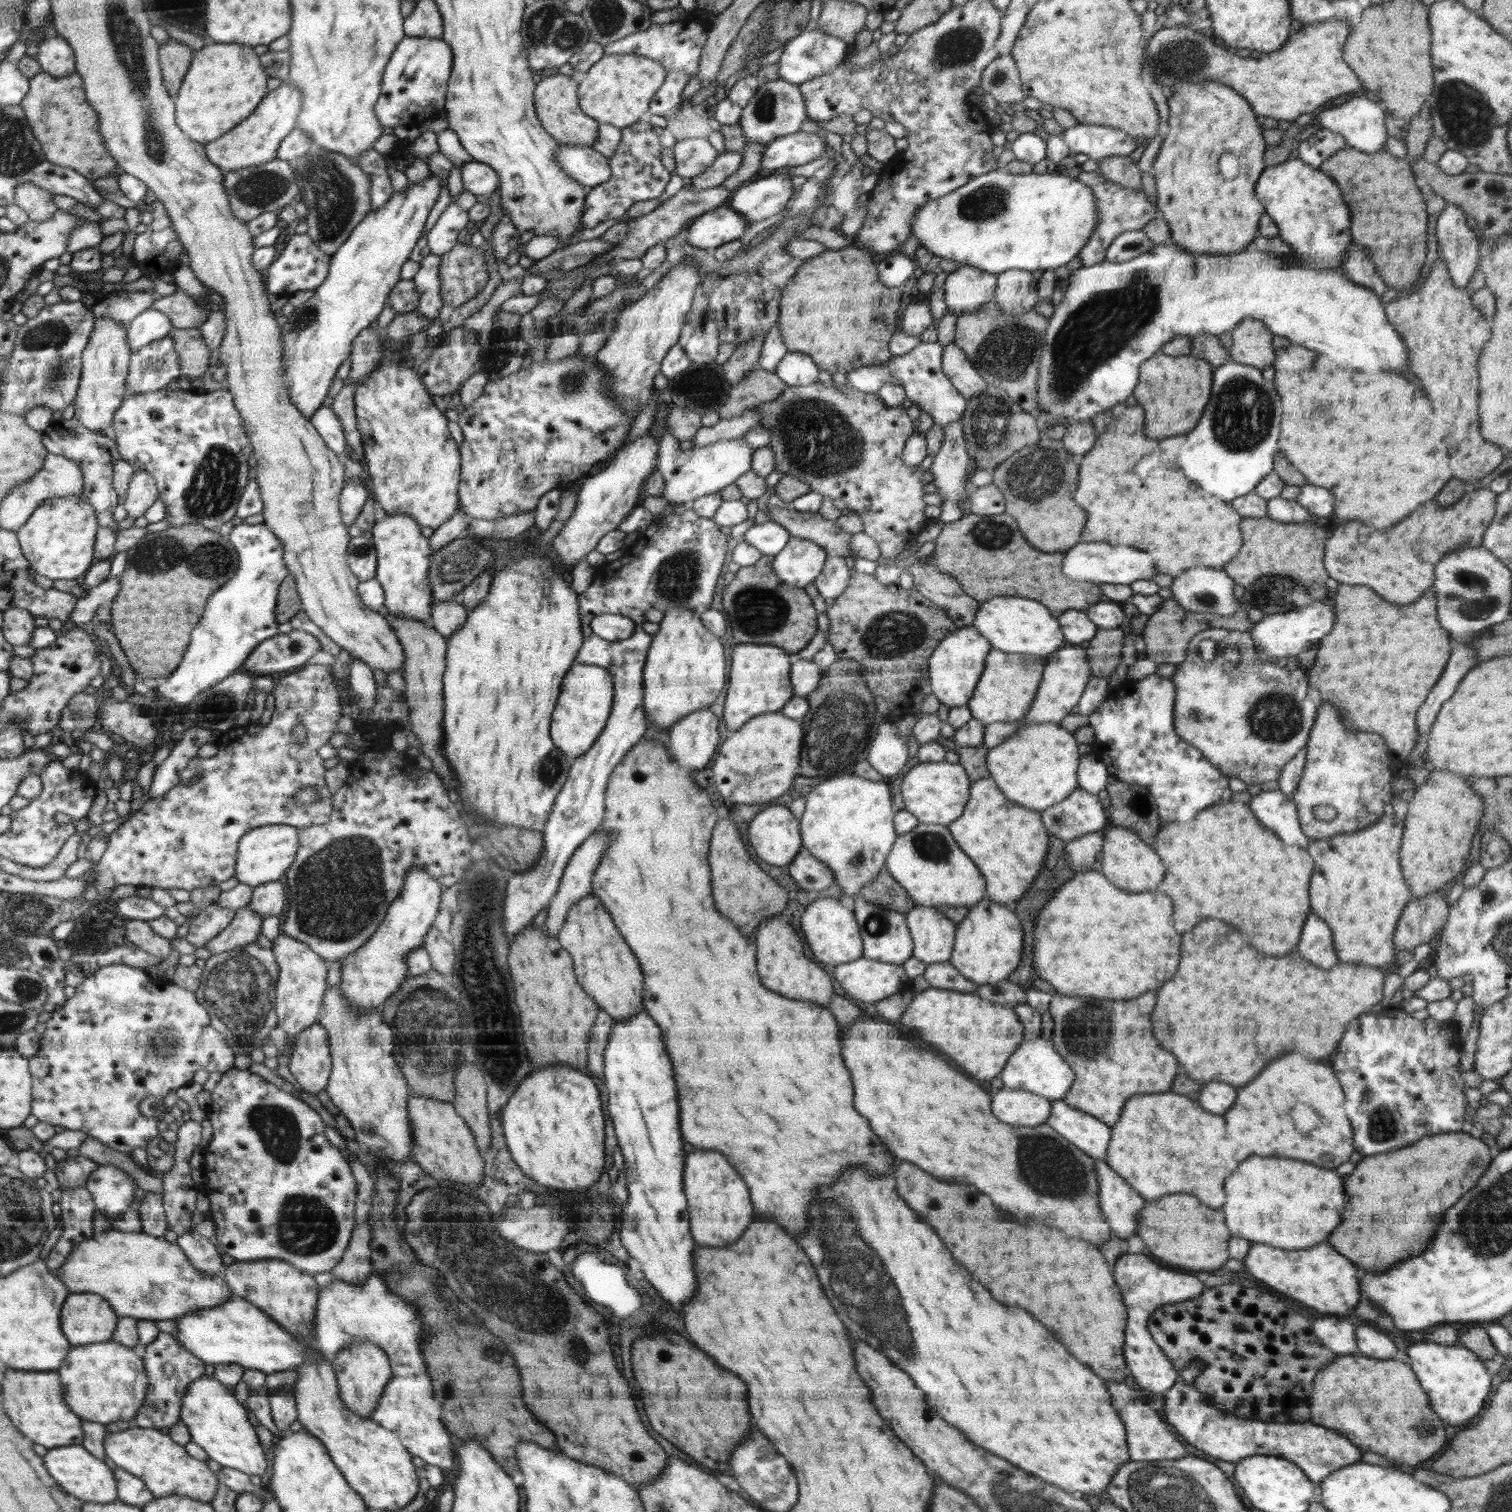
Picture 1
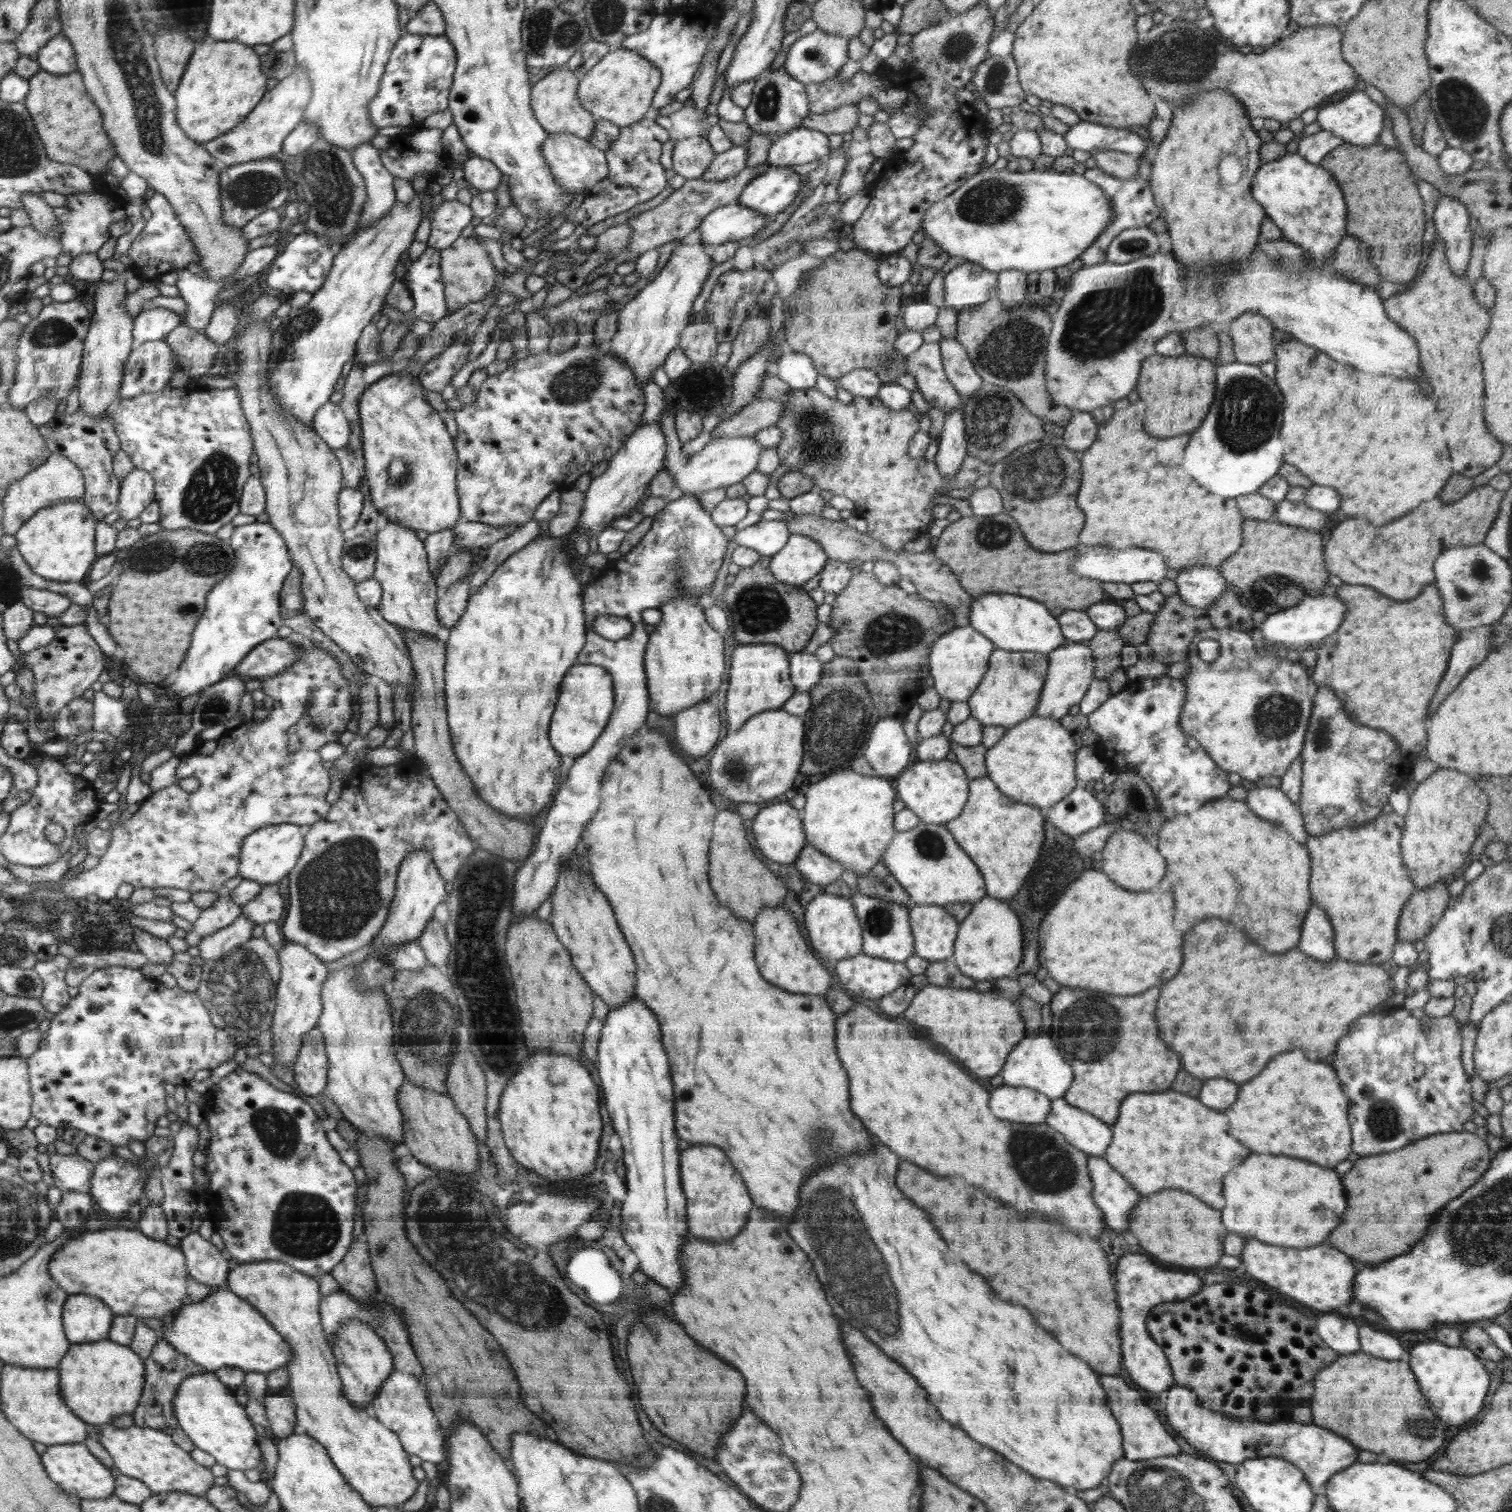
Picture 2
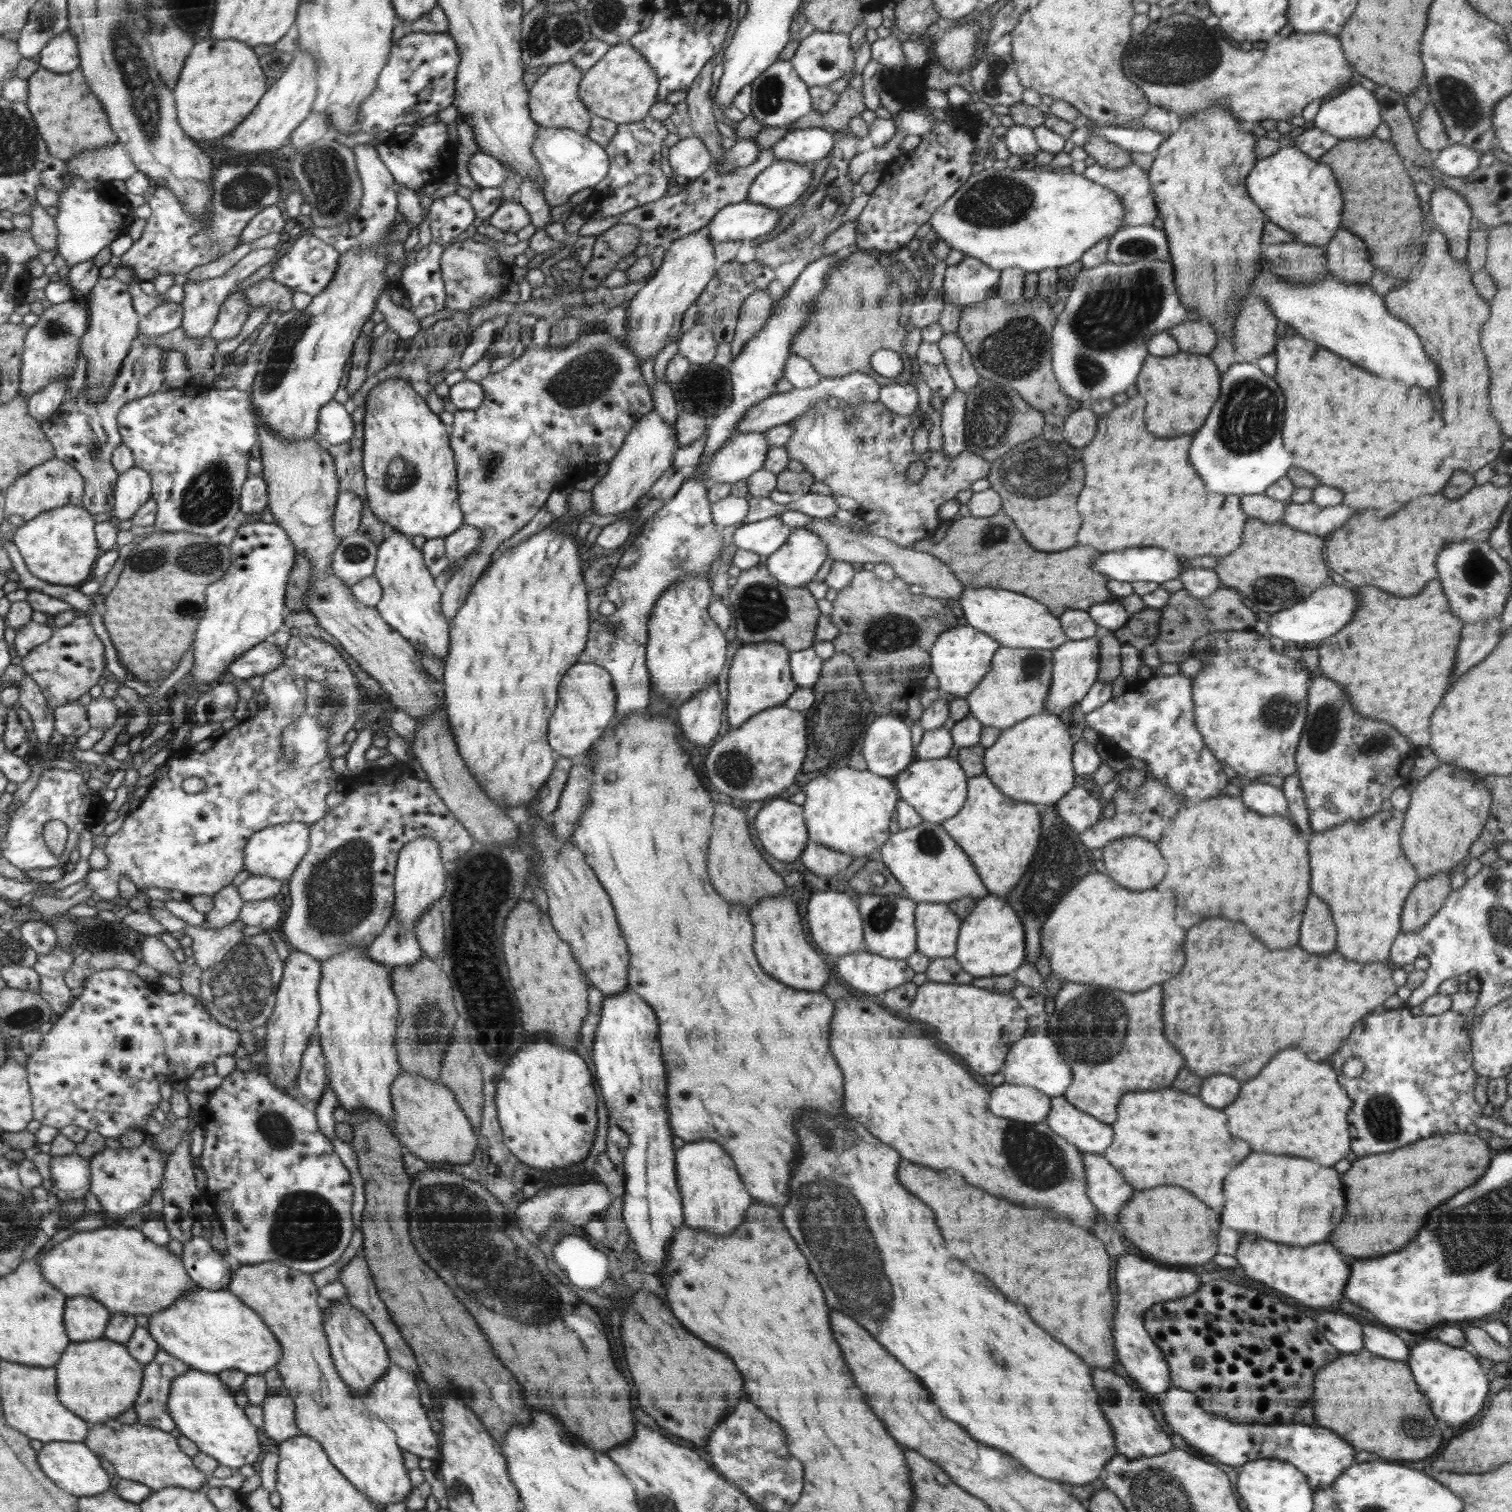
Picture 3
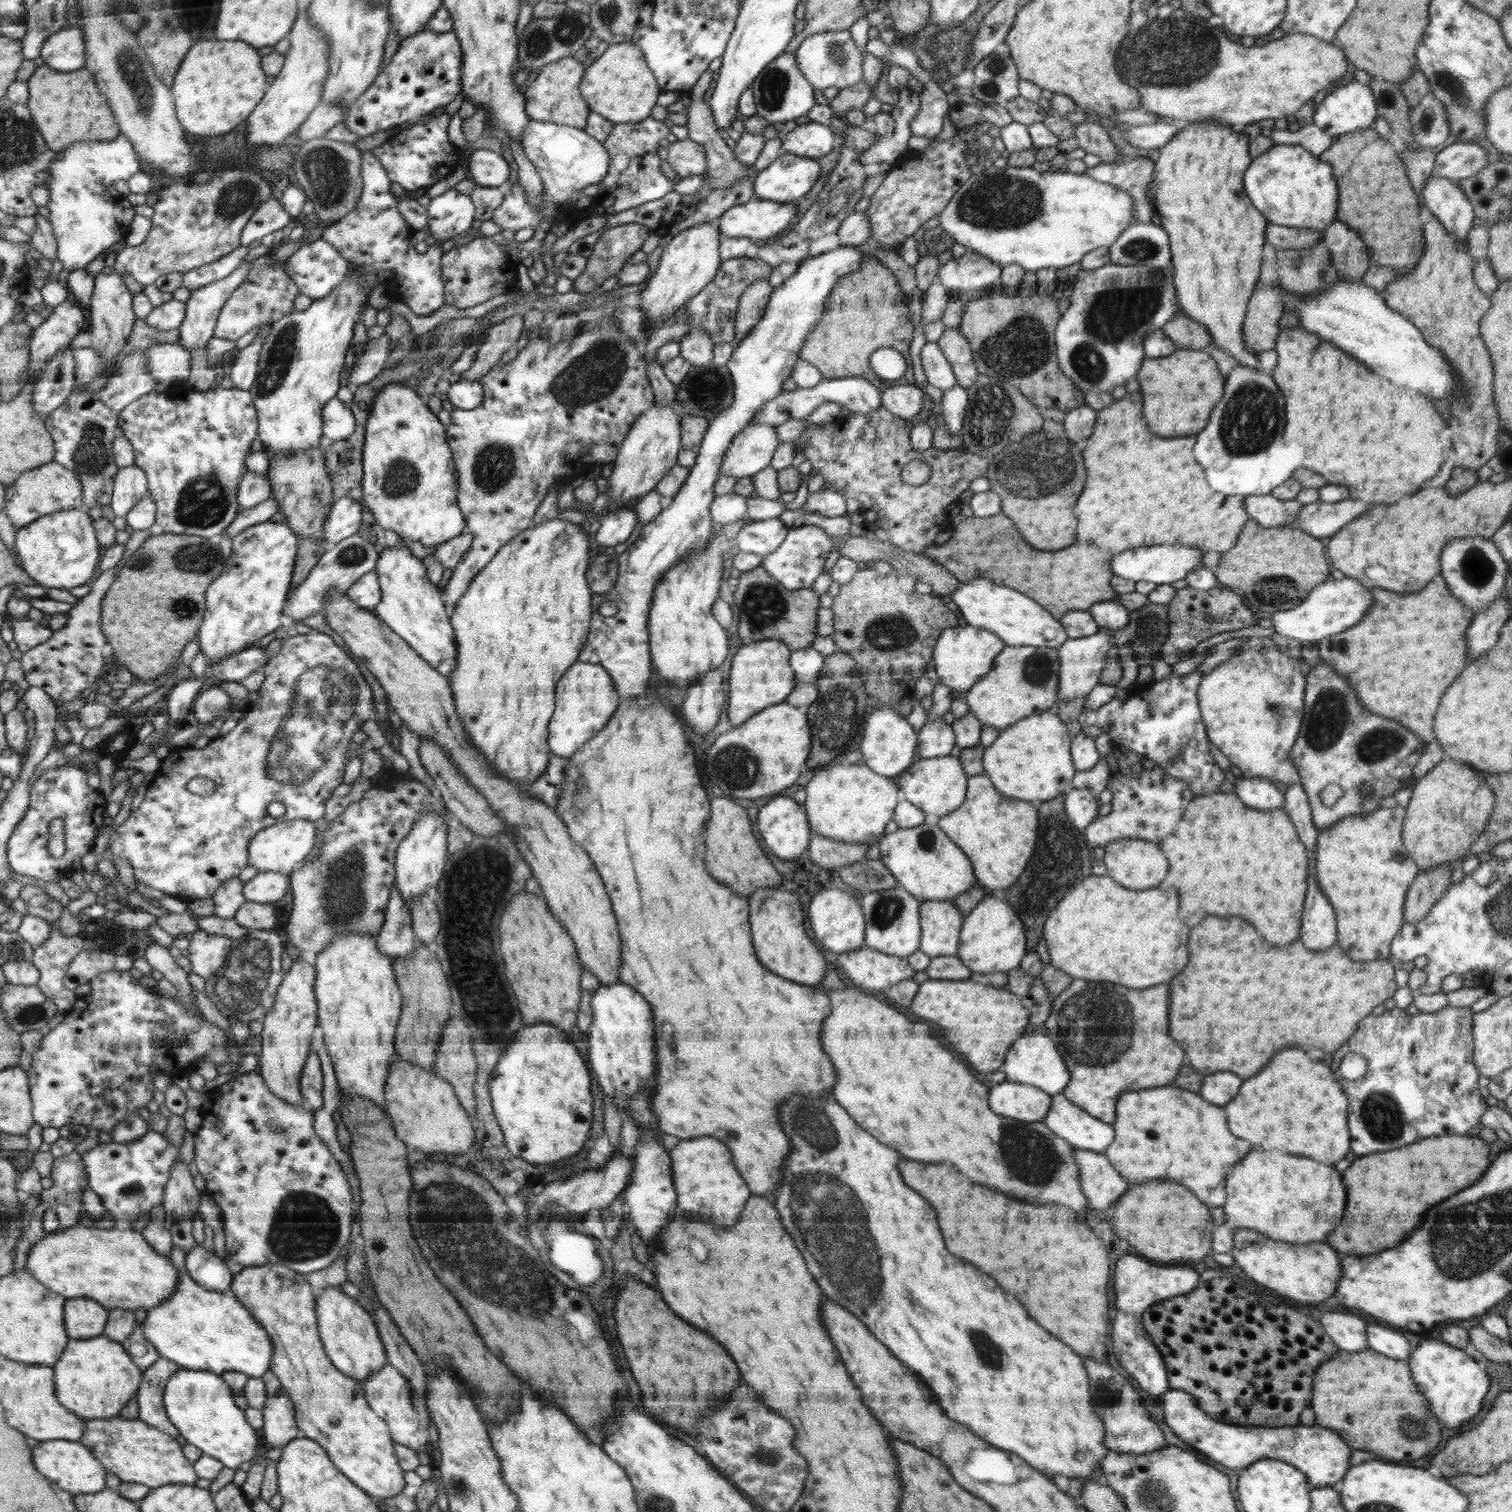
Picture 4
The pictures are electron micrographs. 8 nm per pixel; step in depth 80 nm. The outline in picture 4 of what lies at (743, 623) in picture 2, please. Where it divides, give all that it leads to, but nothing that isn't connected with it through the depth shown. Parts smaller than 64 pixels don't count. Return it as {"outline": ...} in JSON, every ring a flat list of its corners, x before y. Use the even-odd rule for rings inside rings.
{"outline":[[763,565,742,573,740,584,733,588,735,612,738,616,738,636,742,644,750,645,762,639,776,639,786,643,791,650,806,649,816,638,818,596,811,589,787,590,779,579,772,578]]}

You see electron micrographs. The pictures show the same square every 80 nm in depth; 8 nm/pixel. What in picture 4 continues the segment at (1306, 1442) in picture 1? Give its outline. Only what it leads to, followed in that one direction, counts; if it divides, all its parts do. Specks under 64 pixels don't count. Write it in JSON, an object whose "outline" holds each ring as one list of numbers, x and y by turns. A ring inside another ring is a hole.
{"outline":[[1169,1388,1162,1394,1162,1398,1164,1398,1164,1406,1162,1406,1164,1420,1172,1432,1180,1440,1192,1444,1196,1450,1208,1454,1212,1460,1228,1468,1246,1468,1258,1460,1281,1460,1290,1463,1305,1474,1310,1490,1328,1486,1340,1492,1342,1478,1351,1467,1350,1448,1332,1430,1326,1430,1316,1424,1270,1428,1223,1423,1205,1413,1197,1405,1194,1396,1186,1391]]}

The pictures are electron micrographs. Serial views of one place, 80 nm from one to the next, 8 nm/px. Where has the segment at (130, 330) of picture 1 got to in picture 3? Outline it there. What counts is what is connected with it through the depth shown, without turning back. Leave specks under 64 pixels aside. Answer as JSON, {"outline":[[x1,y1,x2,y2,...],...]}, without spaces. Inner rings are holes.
{"outline":[[168,300,142,316,138,333,154,338,180,328,182,321,183,306]]}

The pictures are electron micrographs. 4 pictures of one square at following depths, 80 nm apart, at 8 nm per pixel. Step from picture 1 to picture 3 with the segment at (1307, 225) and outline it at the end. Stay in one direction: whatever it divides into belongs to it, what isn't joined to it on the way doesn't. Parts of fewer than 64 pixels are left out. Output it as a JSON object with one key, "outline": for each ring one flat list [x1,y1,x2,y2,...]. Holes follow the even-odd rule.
{"outline":[[1282,146,1276,154,1256,162,1246,186,1250,198,1264,210,1268,220,1294,234,1297,242,1326,249,1341,228,1342,194,1328,164,1310,158,1294,146]]}

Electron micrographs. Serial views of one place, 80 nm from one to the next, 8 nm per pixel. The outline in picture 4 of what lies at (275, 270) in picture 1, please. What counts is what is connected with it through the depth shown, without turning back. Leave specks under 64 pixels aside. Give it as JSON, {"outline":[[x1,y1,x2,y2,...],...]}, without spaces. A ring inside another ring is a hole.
{"outline":[[319,239,308,244,302,244,297,252,287,258,285,272,290,275,291,280,299,287,300,292,313,300,324,298,335,286,343,281,347,274,353,269,352,264,345,256,342,256,326,240]]}

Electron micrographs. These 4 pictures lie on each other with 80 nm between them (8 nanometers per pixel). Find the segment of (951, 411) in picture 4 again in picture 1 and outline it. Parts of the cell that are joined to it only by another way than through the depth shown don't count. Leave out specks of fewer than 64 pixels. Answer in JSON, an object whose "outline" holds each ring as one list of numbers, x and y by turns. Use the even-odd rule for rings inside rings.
{"outline":[[960,420,943,427,944,440,940,451,934,457,931,464,931,472,933,482,936,485,937,492,942,497,941,514,939,520,944,523,951,523,960,520,963,517,962,508,960,503,969,494,966,490,967,485,967,468,972,463,972,458,968,454,966,446,966,439,964,438,964,429]]}

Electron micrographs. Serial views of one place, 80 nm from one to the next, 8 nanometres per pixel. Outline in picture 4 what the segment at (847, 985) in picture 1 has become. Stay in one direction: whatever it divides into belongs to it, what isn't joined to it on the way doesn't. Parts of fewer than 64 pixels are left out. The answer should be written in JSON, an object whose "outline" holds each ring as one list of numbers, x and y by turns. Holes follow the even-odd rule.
{"outline":[[866,945,842,954,838,958,838,964,856,986,864,988,864,992,884,991,897,982,912,979,915,974,907,957,881,953]]}

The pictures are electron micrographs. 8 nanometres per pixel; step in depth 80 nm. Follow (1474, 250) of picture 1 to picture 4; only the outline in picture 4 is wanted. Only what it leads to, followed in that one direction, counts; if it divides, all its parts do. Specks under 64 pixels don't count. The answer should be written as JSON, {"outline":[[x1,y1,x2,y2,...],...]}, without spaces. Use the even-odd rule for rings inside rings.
{"outline":[[1432,176,1425,184,1422,198,1428,210,1442,223,1442,226,1452,234,1456,243,1467,243,1469,230,1474,224,1475,212,1473,204,1468,200,1463,190,1456,185,1456,181,1438,176]]}

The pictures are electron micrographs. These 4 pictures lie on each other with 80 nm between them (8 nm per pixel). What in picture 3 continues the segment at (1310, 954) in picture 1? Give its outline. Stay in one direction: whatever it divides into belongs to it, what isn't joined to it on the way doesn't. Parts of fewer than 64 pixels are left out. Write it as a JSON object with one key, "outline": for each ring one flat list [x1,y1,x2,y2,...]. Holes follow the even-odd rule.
{"outline":[[1310,894,1308,898,1298,944,1312,954,1328,954,1336,946,1336,928,1330,910,1314,894]]}

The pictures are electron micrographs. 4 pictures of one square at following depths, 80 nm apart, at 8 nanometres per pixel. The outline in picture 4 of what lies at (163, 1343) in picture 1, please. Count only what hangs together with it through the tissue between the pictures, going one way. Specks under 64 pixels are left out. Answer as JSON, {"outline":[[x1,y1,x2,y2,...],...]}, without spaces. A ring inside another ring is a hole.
{"outline":[[159,1357,154,1364,144,1370,143,1382,136,1395,139,1406,138,1419,150,1426,155,1426,175,1439,180,1436,180,1433,168,1418,163,1403,163,1394,168,1379,180,1368,182,1367,172,1360]]}

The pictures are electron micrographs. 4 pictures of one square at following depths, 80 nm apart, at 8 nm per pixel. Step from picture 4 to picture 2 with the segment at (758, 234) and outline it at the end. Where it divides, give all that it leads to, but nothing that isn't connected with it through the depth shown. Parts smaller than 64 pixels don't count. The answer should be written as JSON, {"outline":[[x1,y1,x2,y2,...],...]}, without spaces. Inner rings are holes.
{"outline":[[732,201,707,214,697,230,700,232,700,241,715,248,729,241,749,241,772,219,773,217]]}

